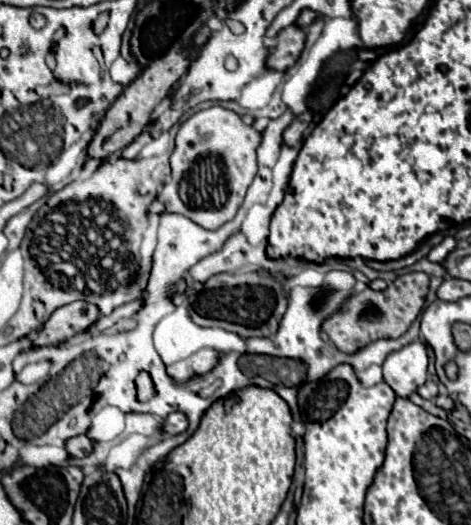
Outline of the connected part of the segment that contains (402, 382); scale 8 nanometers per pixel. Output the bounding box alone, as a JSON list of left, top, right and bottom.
[383,342,429,398]

